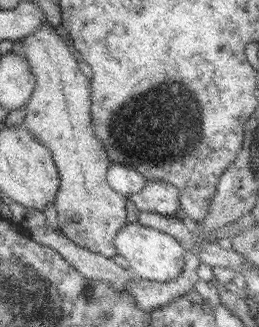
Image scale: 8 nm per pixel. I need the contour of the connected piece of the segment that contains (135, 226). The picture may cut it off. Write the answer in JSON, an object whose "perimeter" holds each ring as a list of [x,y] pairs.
{"perimeter":[[[138,222],[127,223],[115,238],[117,254],[124,256],[130,264],[130,270],[136,277],[148,281],[169,282],[182,275],[186,263],[187,250],[173,237],[165,232],[144,226]]]}

